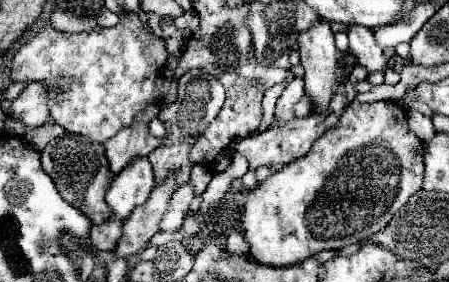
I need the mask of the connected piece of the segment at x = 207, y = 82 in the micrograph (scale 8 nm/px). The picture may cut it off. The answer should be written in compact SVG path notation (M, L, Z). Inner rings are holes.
M196 69L184 73L184 77L178 83L178 101L174 105L162 109L162 115L158 117L160 121L170 123L170 135L162 141L160 147L156 147L156 151L152 151L148 155L148 159L154 167L156 183L160 183L160 179L164 179L164 175L168 175L168 171L176 171L176 183L178 185L188 183L190 169L192 169L188 153L190 153L196 137L218 115L222 105L224 105L224 87L218 83L216 77L208 75L206 71L196 71ZM190 141L192 141L192 145L190 145Z

